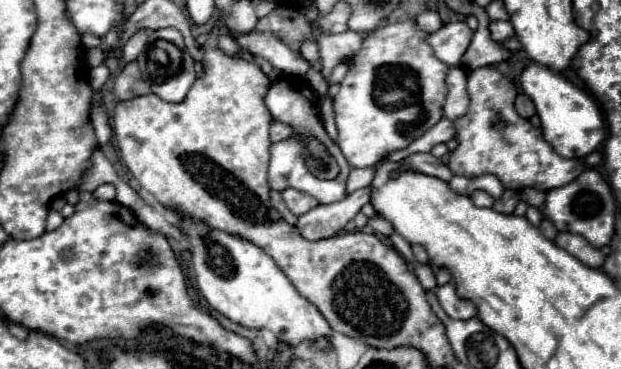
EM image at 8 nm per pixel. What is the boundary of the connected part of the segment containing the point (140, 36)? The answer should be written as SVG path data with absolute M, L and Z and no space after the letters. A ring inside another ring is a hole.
M138 30L122 48L122 60L124 64L130 64L138 58L138 54L144 50L144 46L148 44L148 36L152 34L152 30Z

